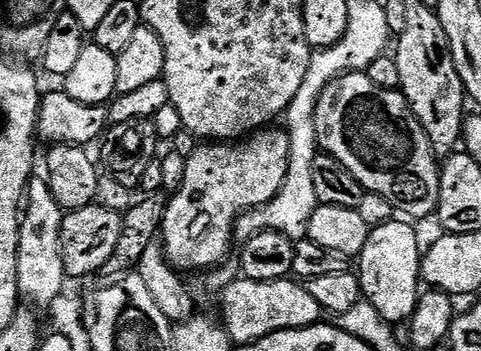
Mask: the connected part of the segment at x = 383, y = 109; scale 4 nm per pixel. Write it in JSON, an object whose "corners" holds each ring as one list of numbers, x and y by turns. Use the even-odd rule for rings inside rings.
{"corners":[[348,72,324,87,316,102,315,116,315,143,327,155,333,156,363,186,365,193,386,198,386,202,390,202,397,213,405,212,400,214,413,216,408,217,413,221,423,216,431,217,435,213,440,197,441,165,419,119,412,113,400,90,380,88,364,72]]}

